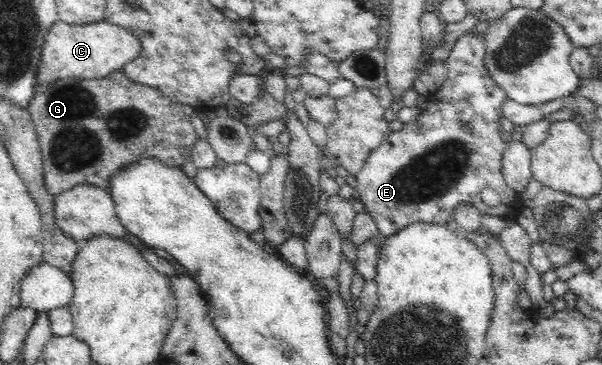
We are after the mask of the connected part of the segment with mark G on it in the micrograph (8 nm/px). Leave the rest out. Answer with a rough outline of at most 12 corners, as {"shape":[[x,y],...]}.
{"shape":[[120,70],[35,85],[54,197],[109,193],[142,158],[182,168],[190,116]]}

